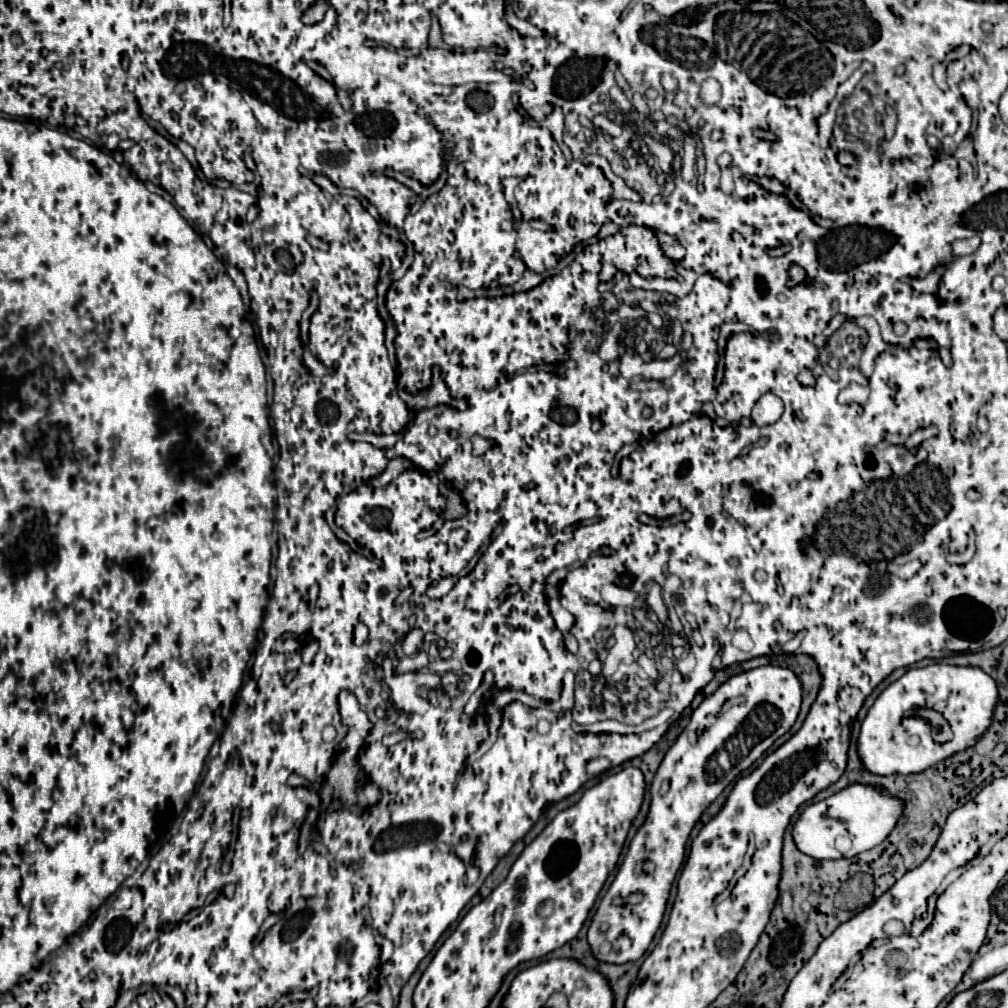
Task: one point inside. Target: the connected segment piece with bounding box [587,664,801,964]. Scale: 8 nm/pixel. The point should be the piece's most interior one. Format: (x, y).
(745, 715)

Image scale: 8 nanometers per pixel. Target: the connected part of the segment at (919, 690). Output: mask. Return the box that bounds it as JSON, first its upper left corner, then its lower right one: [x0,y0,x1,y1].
[859,664,999,776]

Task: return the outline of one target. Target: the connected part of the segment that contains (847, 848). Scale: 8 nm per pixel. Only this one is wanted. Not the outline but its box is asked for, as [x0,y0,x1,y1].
[793,784,903,860]

